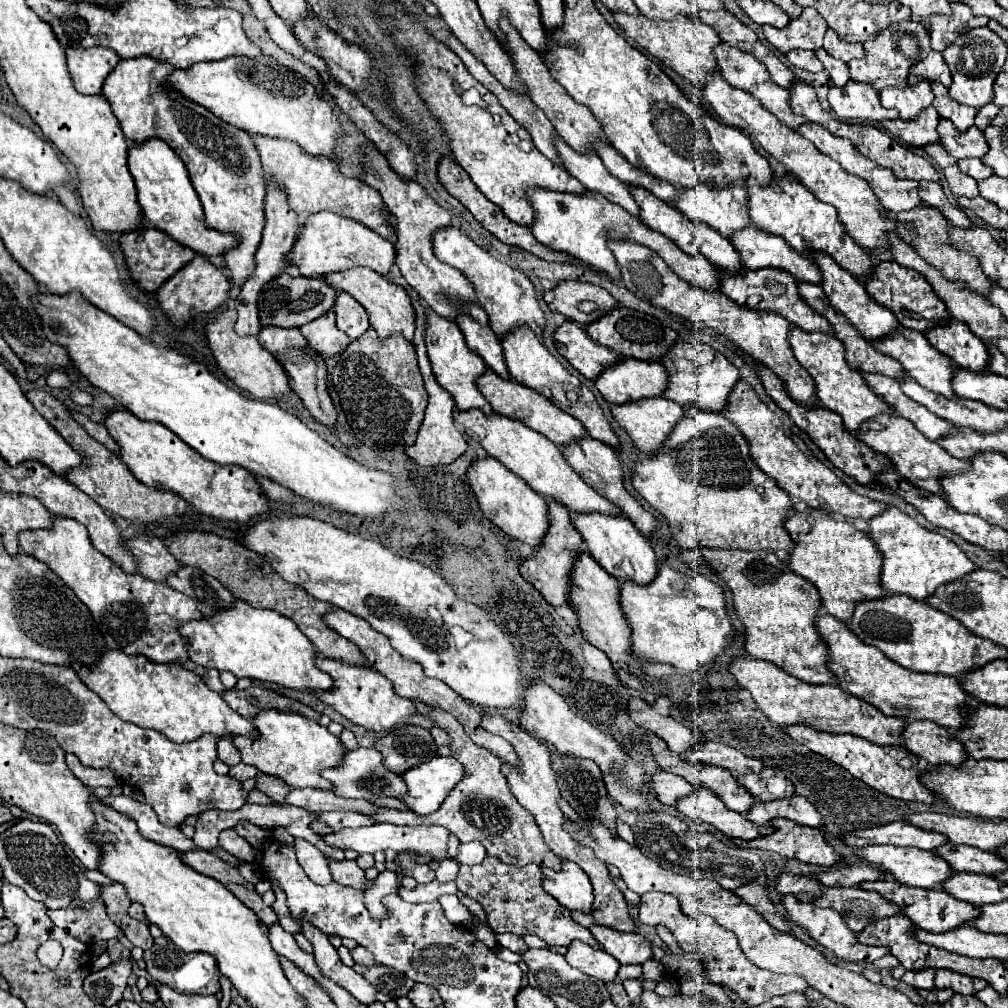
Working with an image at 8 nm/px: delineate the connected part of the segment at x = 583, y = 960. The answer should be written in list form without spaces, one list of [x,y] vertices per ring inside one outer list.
[[[579,940],[569,946],[565,960],[583,974],[589,974],[603,982],[613,982],[621,966],[613,956],[605,954],[605,950],[593,950],[587,944],[581,944]]]

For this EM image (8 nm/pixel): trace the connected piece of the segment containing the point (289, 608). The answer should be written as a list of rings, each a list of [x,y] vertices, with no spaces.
[[[185,532],[179,536],[171,536],[165,540],[165,544],[169,546],[169,552],[173,552],[173,556],[181,564],[195,566],[195,568],[203,570],[205,574],[221,580],[221,584],[225,584],[225,588],[229,588],[229,592],[237,600],[245,600],[253,608],[275,610],[275,612],[291,618],[299,626],[299,630],[315,644],[317,652],[321,652],[323,656],[341,660],[351,666],[369,666],[367,658],[353,642],[345,640],[343,636],[339,636],[333,628],[329,628],[323,622],[323,616],[329,610],[335,610],[333,604],[319,602],[313,596],[309,596],[301,586],[285,582],[261,554],[245,548],[243,544],[239,544],[235,540],[227,540],[227,538],[221,538],[215,534],[201,534],[201,532]]]

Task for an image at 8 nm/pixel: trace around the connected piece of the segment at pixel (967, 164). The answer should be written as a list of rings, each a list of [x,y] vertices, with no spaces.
[[[963,158],[957,164],[959,164],[961,172],[973,176],[975,180],[985,180],[985,178],[989,178],[993,174],[993,170],[989,166],[985,166],[979,158]]]

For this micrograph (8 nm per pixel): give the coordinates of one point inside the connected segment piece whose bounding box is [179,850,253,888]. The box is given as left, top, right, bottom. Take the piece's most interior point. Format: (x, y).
(203, 862)

